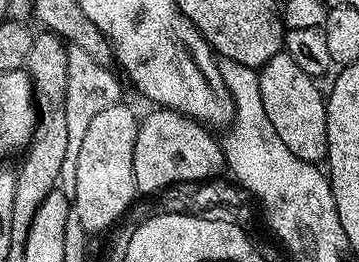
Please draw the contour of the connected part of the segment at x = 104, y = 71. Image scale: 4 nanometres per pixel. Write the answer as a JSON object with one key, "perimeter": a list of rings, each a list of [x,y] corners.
{"perimeter":[[[70,45],[67,62],[67,96],[65,111],[67,112],[67,149],[60,169],[58,189],[72,201],[76,189],[76,165],[79,162],[80,149],[83,148],[84,135],[88,125],[106,108],[118,105],[121,101],[121,84],[109,70],[109,66],[97,62],[78,46]]]}

